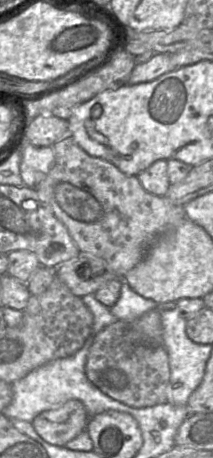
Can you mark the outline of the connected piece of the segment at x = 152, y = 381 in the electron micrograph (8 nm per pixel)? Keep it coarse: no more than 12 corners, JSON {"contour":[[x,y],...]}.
{"contour":[[116,320],[94,335],[89,381],[144,408],[167,402],[169,356]]}

